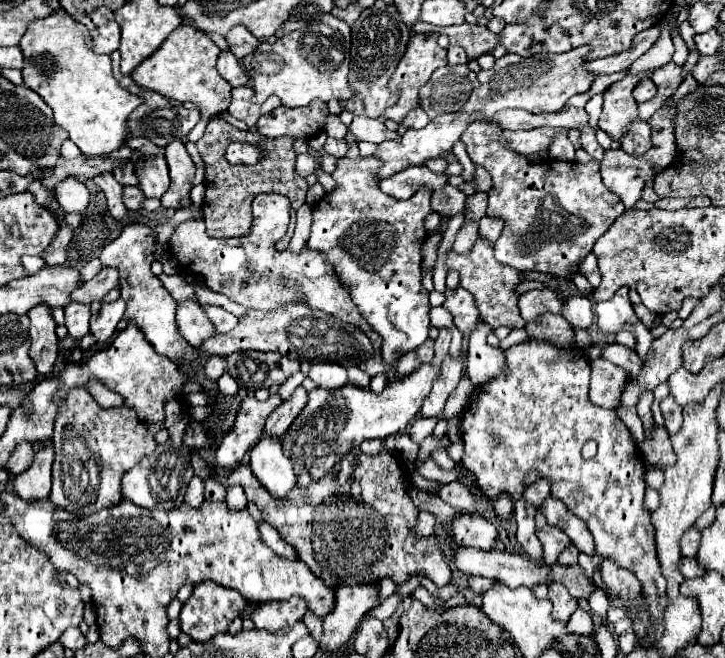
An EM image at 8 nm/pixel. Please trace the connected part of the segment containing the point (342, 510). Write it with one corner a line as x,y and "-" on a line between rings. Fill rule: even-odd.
353,447
323,479
311,481
307,489
295,487
285,499
271,499
269,491
265,491
257,477
253,477
249,465
239,465
229,475
219,475
219,479
225,487
235,483
241,485
247,499
255,501
259,507
263,519
279,531
279,535
295,549
299,559
331,589
337,589
339,585
375,585
383,577
391,577
397,585
401,585
409,575
419,571
423,571
437,587
443,587
451,581
453,571
439,547
437,535
415,535
419,509
407,493
407,475
403,467
403,459
393,453
383,451
379,455
367,455
359,447

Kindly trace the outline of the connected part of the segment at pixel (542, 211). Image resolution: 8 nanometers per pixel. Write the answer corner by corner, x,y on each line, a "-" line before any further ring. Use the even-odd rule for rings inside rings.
473,121
461,137
471,161
483,165
493,177
487,215
505,221
503,233
495,243
495,257
519,271
553,273
567,279
569,269
579,267
591,253
595,241
625,207
621,199
603,185
599,161
589,161
585,165
551,159
529,163
523,155
503,145
501,137
501,127
485,121

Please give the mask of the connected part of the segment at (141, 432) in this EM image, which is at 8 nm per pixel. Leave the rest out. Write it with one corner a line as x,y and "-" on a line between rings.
73,389
65,407
59,411
55,419
55,433
51,437
53,449
55,449
55,461
53,461
53,489
49,499
75,515
91,515
99,509
111,507
115,503
121,503
121,477
137,465
143,457
151,455
155,451
155,441
151,429
137,417
133,409
125,407
113,407
103,409
93,401
93,397
85,389

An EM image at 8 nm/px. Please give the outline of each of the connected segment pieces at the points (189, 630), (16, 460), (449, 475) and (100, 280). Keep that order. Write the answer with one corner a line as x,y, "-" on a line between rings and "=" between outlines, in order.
203,581
201,585
195,587
193,595
189,597
189,601
183,605
181,609
181,631
187,633
193,641
209,641
209,637
213,637
215,633
223,633
227,631
227,625
237,617
237,613
241,609
245,609
249,603
233,589
225,589
213,581
=
21,443
21,445
17,445
17,449
13,451
13,455
9,457
9,461
7,461
7,469
9,469
9,473
11,475
19,475
19,473
23,473
25,469
29,469
29,465
33,463
33,447
31,445
27,445
27,443
=
428,458
424,462
415,462
416,470
426,479
437,481
442,484
447,484
457,480
459,474
463,471
464,466
458,464
457,467
451,471
443,471
432,458
=
101,269
91,281
81,283
69,297
71,303
83,303
83,305
91,305
93,301
101,301
111,289
117,287
119,281
119,273
117,269

